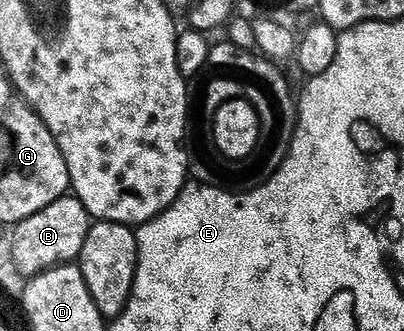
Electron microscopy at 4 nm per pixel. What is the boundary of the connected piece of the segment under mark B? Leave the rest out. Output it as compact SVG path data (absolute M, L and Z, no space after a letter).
M65 196L42 208L42 212L34 212L34 216L20 224L22 229L16 244L17 268L21 275L31 276L55 266L75 263L86 244L86 236L94 225L94 219L86 212L82 200L75 196Z

